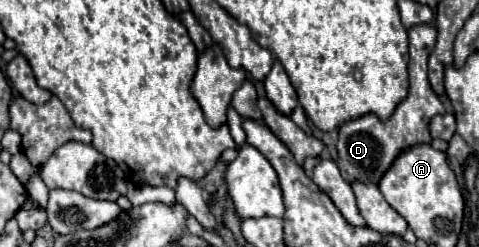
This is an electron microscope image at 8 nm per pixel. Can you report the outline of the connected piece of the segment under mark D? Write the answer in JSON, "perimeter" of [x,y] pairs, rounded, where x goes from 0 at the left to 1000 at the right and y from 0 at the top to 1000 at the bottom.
{"perimeter":[[[864,101],[852,117],[852,158],[856,158],[852,393],[831,417],[831,433],[823,441],[810,490],[793,490],[789,466],[768,457],[768,466],[756,466],[752,482],[722,490],[706,522],[706,676],[714,692],[714,717],[727,741],[735,725],[747,725],[747,733],[785,749],[839,603],[902,571],[898,530],[894,530],[894,490],[906,466],[927,466],[927,425],[894,336],[894,223],[902,215],[906,174],[910,174],[910,109],[906,101]]]}

